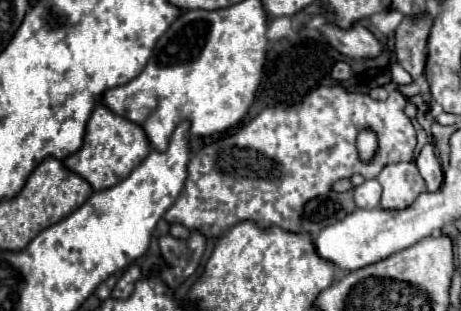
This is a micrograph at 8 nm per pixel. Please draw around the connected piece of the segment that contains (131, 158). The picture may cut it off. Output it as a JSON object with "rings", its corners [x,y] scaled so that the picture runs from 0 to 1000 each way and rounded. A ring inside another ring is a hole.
{"rings":[[[213,334],[191,386],[178,476],[169,489],[152,495],[139,514],[139,527],[156,553],[165,553],[182,579],[191,579],[204,611],[226,611],[226,605],[239,605],[239,598],[265,585],[325,495],[325,482],[330,482],[325,450],[299,399],[247,367],[226,334]]]}

